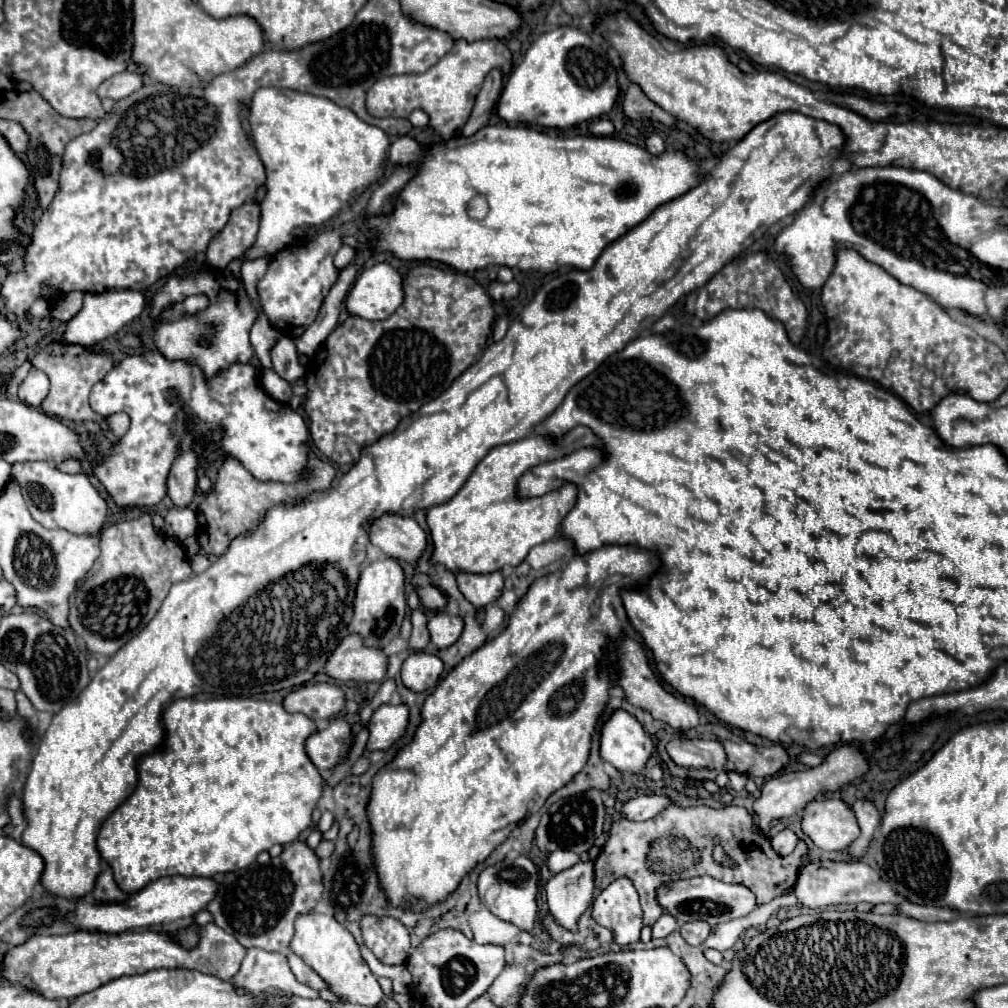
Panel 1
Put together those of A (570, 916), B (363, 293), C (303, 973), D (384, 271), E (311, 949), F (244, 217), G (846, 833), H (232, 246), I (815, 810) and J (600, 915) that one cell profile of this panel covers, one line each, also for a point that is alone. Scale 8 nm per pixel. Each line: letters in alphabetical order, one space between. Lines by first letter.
A
B D
C
E
F H
G I
J

